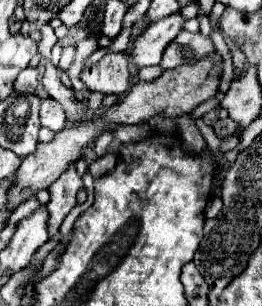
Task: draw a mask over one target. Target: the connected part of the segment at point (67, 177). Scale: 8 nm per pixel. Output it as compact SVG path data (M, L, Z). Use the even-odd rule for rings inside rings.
M69 168L63 172L59 180L49 188L51 192L51 202L47 204L49 208L49 238L53 238L59 232L59 226L63 224L65 216L71 212L71 208L77 204L77 192L81 188L81 178L75 172L75 168Z

